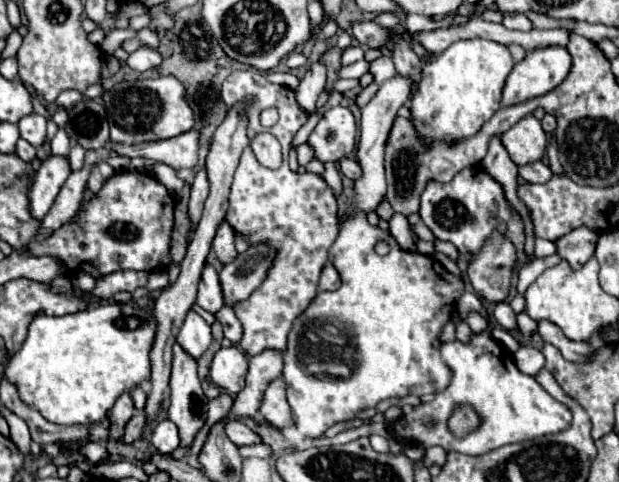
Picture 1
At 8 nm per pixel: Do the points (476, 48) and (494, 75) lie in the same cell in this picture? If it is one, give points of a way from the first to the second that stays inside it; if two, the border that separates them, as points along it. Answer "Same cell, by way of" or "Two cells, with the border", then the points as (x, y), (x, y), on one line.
Same cell, by way of (479, 74)

